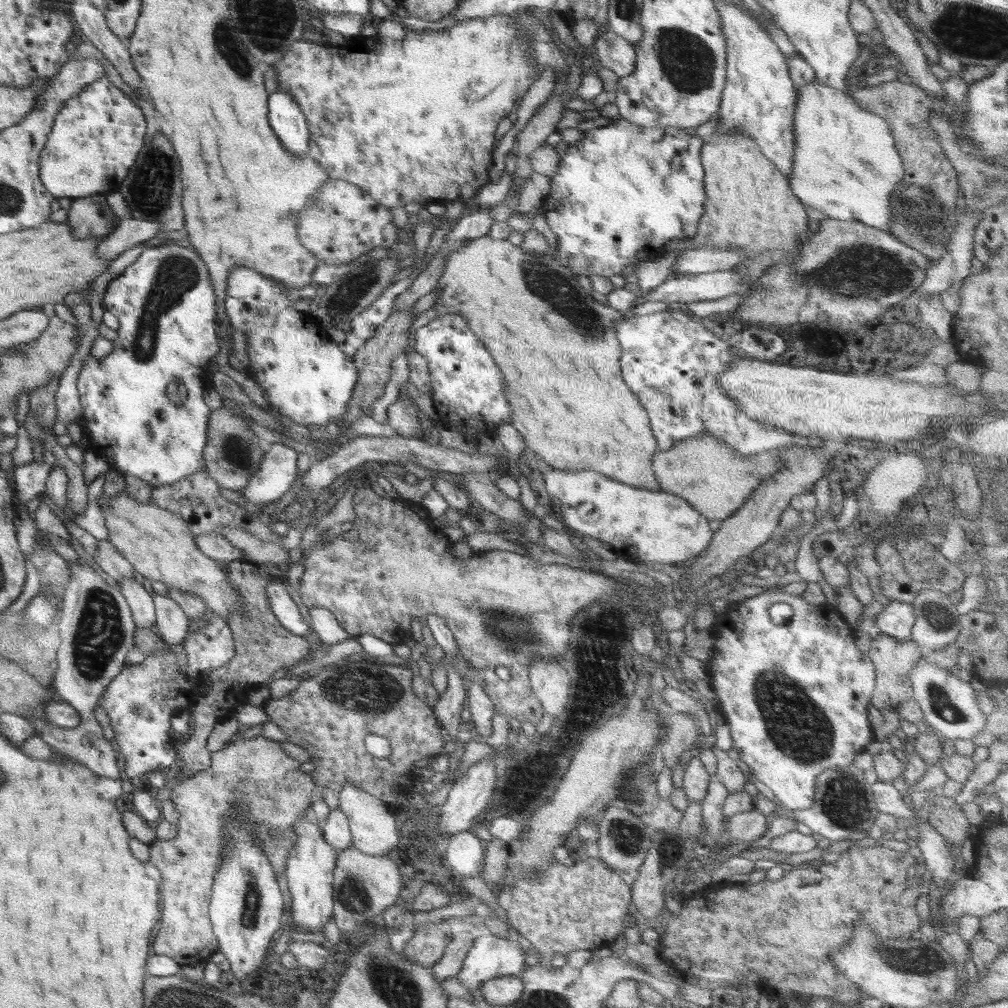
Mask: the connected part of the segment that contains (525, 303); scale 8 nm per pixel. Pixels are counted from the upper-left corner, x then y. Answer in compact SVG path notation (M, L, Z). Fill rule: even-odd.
M487 235L472 240L466 240L456 252L448 256L443 275L440 276L436 284L436 302L433 306L438 315L455 314L460 315L468 321L470 330L482 341L492 359L498 365L498 369L504 373L504 393L506 399L512 405L512 414L510 414L510 424L518 430L524 437L524 442L530 450L534 450L540 462L562 471L579 472L592 470L612 478L617 482L628 484L636 488L644 488L650 491L661 491L661 485L655 478L652 469L652 456L659 452L656 437L650 427L650 419L646 409L642 407L638 395L632 393L630 387L624 382L620 370L620 356L622 356L622 347L616 339L616 324L626 320L628 316L633 317L631 312L623 313L608 304L600 303L592 297L591 292L584 289L578 283L577 277L572 275L564 266L555 262L551 249L542 254L534 252L524 252L518 245L514 245L507 239L492 240Z

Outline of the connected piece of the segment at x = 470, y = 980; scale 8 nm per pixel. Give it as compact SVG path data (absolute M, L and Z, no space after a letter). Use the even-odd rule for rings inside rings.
M493 934L482 935L475 939L457 978L464 988L472 991L480 989L482 982L488 980L520 976L528 953L515 937L506 939Z

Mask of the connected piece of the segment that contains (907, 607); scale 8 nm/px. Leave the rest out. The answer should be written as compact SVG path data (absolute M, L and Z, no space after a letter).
M892 600L877 616L876 626L882 634L898 640L911 640L911 631L916 623L914 607L910 603Z

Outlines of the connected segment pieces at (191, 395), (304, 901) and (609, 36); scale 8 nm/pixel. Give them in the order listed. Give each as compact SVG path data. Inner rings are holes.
M173 243L145 248L134 263L124 269L121 275L109 282L101 306L105 311L108 310L108 312L118 317L119 329L117 330L118 338L113 341L115 345L112 352L104 358L98 357L98 359L89 354L84 359L84 365L82 365L80 375L78 375L77 390L83 410L83 424L80 427L88 436L87 441L90 448L99 453L111 469L117 470L123 475L136 476L153 486L173 484L194 475L199 469L204 467L203 450L208 440L208 419L211 413L211 409L204 403L204 398L202 397L204 396L204 378L209 372L208 365L211 358L217 355L220 350L214 321L214 317L217 316L216 296L204 261L200 259L200 256L193 248L182 247ZM178 380L188 390L187 399L182 405L174 404L166 394L169 384Z
M310 810L306 816L298 818L294 824L294 833L298 835L294 848L288 852L285 870L288 890L292 896L293 928L300 932L320 932L330 922L333 913L332 885L333 870L336 868L338 852L330 846L322 834L321 825Z
M607 29L598 35L594 43L602 67L619 77L630 76L635 70L635 50L627 41Z

